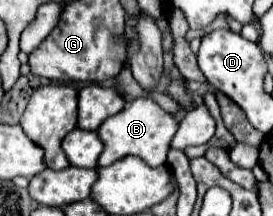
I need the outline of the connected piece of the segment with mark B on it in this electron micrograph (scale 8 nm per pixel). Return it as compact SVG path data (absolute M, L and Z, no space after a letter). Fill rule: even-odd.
M137 98L131 104L127 104L121 112L117 112L115 116L107 118L97 134L103 142L103 152L99 156L99 166L109 166L115 160L123 158L123 156L139 156L141 160L145 160L149 166L163 166L167 160L167 152L169 152L169 142L173 138L173 134L177 132L179 120L173 118L171 112L161 110L151 98Z

